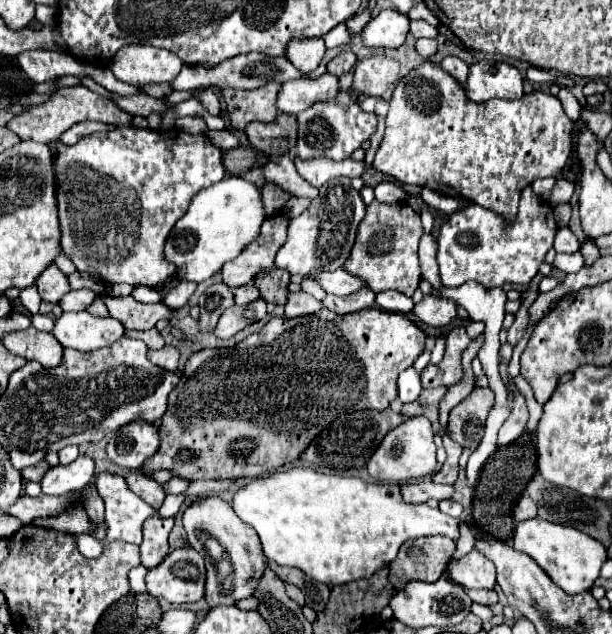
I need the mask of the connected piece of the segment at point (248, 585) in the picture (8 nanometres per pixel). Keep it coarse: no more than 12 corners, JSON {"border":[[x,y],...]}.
{"border":[[209,496],[183,514],[211,608],[253,596],[267,558],[253,526]]}

